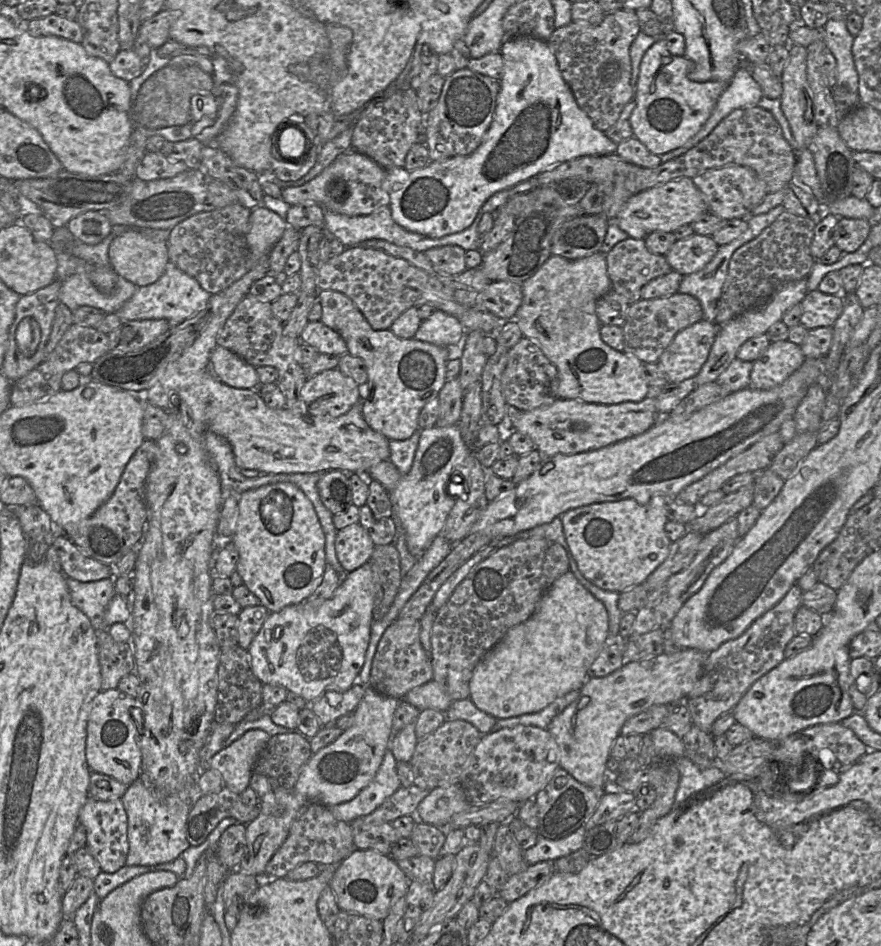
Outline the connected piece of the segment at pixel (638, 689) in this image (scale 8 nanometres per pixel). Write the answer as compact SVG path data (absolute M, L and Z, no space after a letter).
M687 648L646 660L625 662L621 668L605 677L590 677L580 689L579 696L556 715L547 727L559 747L559 767L586 786L605 787L609 780L607 762L611 748L624 723L652 706L686 700L704 672L706 658L707 654L700 650Z

